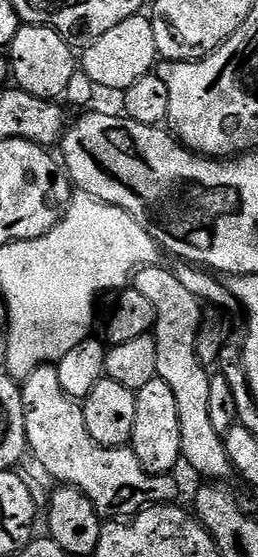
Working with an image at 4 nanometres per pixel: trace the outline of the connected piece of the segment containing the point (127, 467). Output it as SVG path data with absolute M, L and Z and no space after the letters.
M43 364L20 383L28 453L57 481L91 500L102 520L129 520L150 506L172 503L177 494L176 477L149 474L131 448L112 450L91 440L81 406L63 392L56 365Z

